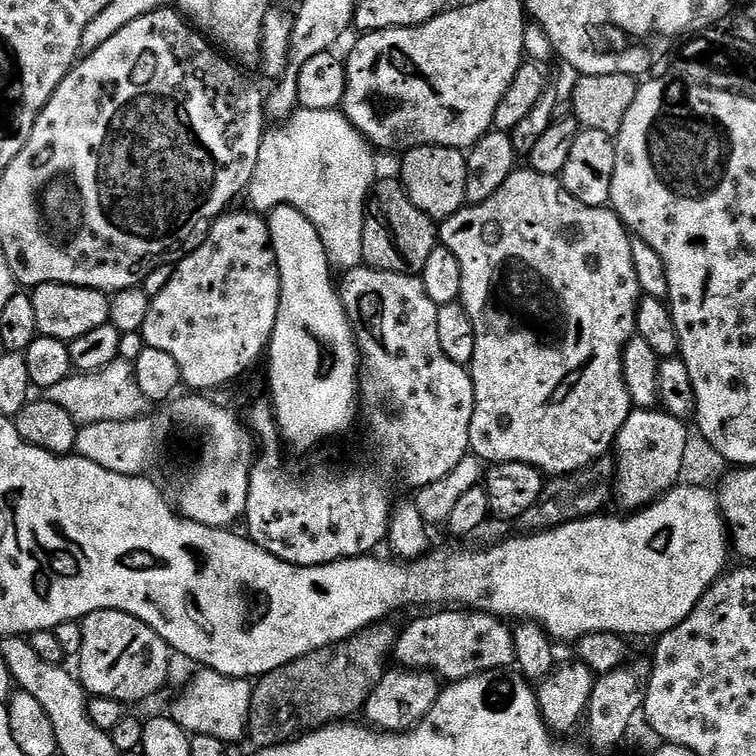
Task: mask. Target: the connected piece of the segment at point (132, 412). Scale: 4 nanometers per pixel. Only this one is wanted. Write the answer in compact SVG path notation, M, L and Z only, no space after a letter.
M117 358L100 370L70 374L62 382L47 389L46 396L66 410L80 426L94 422L137 419L148 406L148 401L138 388L133 365L129 359L126 361L124 358Z

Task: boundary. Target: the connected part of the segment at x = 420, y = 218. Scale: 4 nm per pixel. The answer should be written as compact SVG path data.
M377 179L364 210L362 226L363 263L381 272L407 273L411 264L423 266L426 258L438 246L438 228L431 216L427 216L404 193L399 179Z

